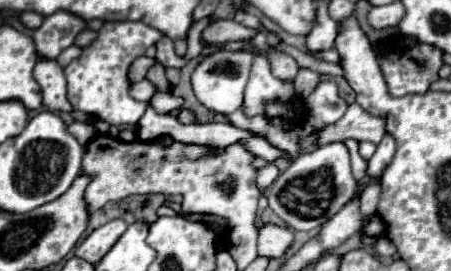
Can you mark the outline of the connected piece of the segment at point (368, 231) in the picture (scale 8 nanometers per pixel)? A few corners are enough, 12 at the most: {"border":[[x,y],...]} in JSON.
{"border":[[371,214],[361,234],[369,238],[385,236],[385,222]]}

